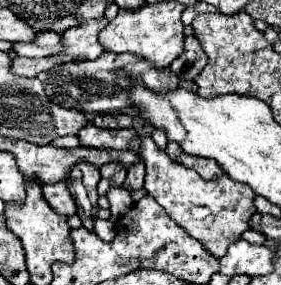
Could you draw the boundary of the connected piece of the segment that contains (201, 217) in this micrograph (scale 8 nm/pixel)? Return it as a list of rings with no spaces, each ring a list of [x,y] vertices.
[[[141,136],[139,154],[145,162],[145,190],[165,208],[165,212],[195,240],[199,240],[205,250],[215,254],[215,258],[225,256],[231,242],[237,242],[241,234],[249,228],[249,218],[255,212],[253,198],[255,192],[249,186],[221,176],[217,180],[203,180],[195,170],[181,166],[171,160],[165,150],[161,150],[151,136]]]

